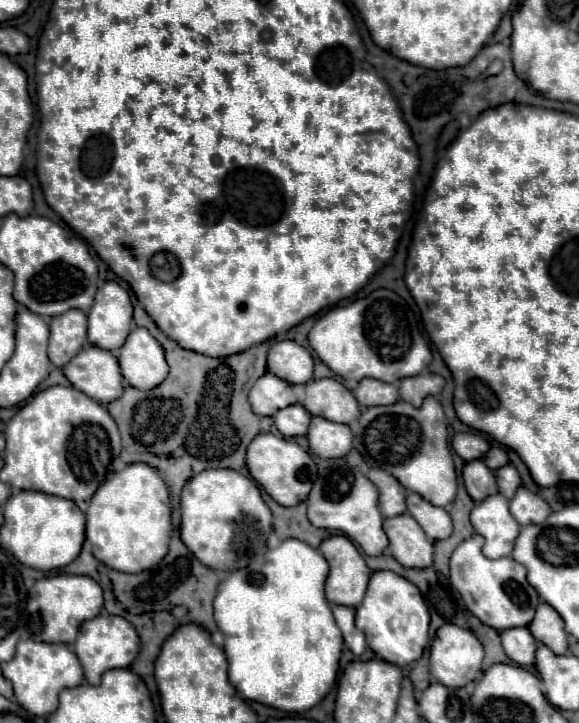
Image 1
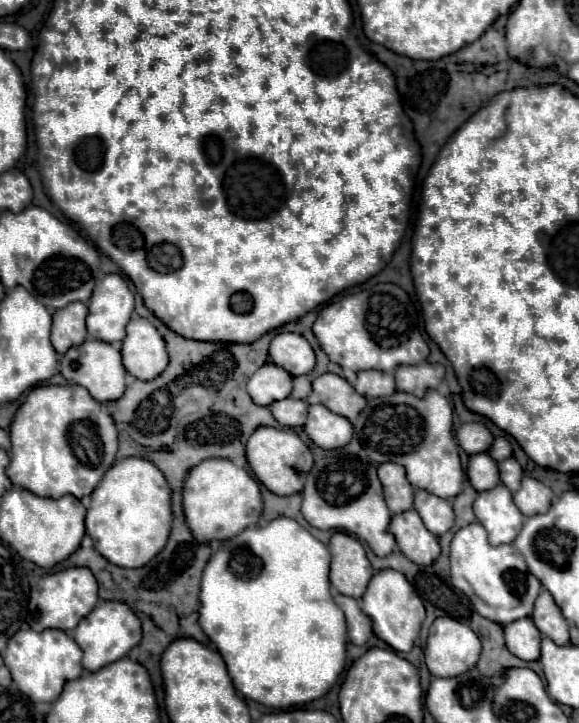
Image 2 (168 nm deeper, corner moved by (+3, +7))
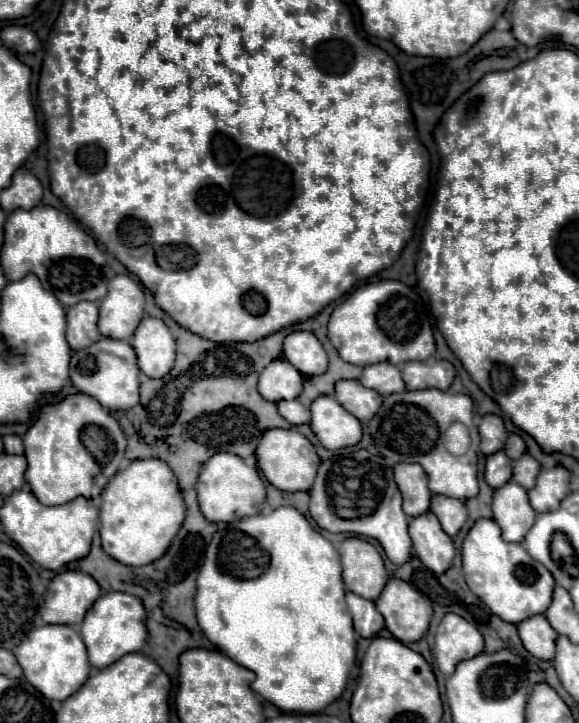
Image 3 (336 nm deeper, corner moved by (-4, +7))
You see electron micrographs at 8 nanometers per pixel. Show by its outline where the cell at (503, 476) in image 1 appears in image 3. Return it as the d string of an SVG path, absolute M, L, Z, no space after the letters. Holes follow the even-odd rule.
M525 453L525 457L521 457L513 463L513 481L517 481L525 489L533 489L539 469L541 469L541 465L529 453Z

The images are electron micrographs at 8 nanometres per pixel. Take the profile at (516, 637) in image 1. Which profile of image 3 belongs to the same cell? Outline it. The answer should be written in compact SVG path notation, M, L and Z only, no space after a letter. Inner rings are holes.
M545 615L529 617L517 625L519 637L525 645L525 649L543 661L551 661L555 657L555 639L557 631L549 625Z

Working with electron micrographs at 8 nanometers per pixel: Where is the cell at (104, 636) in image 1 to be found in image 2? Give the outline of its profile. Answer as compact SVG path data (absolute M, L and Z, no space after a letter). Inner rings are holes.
M102 601L98 603L90 615L86 615L78 627L74 629L74 641L84 653L82 665L86 671L98 671L110 661L118 661L128 655L132 647L140 643L140 621L132 613L132 609L118 601Z

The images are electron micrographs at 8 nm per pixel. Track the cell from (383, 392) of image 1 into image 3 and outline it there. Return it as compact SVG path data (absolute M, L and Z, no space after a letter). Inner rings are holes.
M381 361L381 365L363 367L361 385L369 387L369 389L375 389L381 395L405 391L405 383L401 379L399 367L389 365L389 361Z

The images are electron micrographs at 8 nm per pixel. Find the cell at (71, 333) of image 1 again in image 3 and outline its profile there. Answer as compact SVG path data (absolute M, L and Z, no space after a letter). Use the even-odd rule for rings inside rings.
M79 301L67 309L67 343L73 351L85 349L93 345L93 341L101 339L97 329L97 313L99 307L93 301Z

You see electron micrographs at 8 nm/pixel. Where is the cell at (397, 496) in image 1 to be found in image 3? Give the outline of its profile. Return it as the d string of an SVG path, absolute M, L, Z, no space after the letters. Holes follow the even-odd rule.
M397 463L395 465L395 481L403 495L403 511L409 517L419 517L429 511L431 491L427 487L427 477L421 465L417 463Z

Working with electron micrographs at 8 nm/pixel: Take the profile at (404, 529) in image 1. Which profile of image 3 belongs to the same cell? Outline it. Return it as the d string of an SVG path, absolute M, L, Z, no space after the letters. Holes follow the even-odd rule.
M423 513L409 523L409 535L413 539L415 555L435 573L441 575L451 567L455 547L451 537L441 529L433 513Z

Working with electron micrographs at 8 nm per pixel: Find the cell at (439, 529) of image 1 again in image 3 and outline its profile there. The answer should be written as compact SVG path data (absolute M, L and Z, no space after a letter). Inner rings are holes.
M433 495L431 511L437 515L443 531L451 537L457 535L459 529L463 527L463 523L467 521L465 501L461 501L461 499L453 499L453 497L445 497L445 495Z

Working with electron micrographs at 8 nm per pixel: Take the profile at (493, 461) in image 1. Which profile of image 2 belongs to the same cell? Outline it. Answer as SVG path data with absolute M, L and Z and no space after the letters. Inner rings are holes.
M498 437L494 441L494 445L488 449L488 453L490 453L490 457L494 457L494 461L502 461L502 459L512 455L512 447L510 447L510 443L506 439Z

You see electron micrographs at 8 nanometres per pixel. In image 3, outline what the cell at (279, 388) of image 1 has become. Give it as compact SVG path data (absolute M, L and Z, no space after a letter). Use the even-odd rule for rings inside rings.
M283 357L277 361L271 361L261 377L259 377L259 393L267 401L281 401L281 399L297 399L297 395L303 389L303 375L289 365Z

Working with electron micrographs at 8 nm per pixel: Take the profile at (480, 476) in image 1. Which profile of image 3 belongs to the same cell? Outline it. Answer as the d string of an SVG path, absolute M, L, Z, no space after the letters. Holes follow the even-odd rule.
M503 451L493 453L491 457L487 457L487 465L485 465L485 481L493 487L499 489L501 485L505 485L513 475L511 469L511 461L509 457L505 457Z

